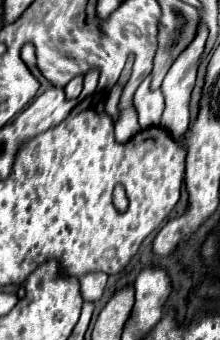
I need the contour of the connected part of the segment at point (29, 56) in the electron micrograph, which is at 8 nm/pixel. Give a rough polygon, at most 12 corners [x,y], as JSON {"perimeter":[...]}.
{"perimeter":[[32,43],[22,47],[22,59],[28,69],[36,71],[36,51]]}

